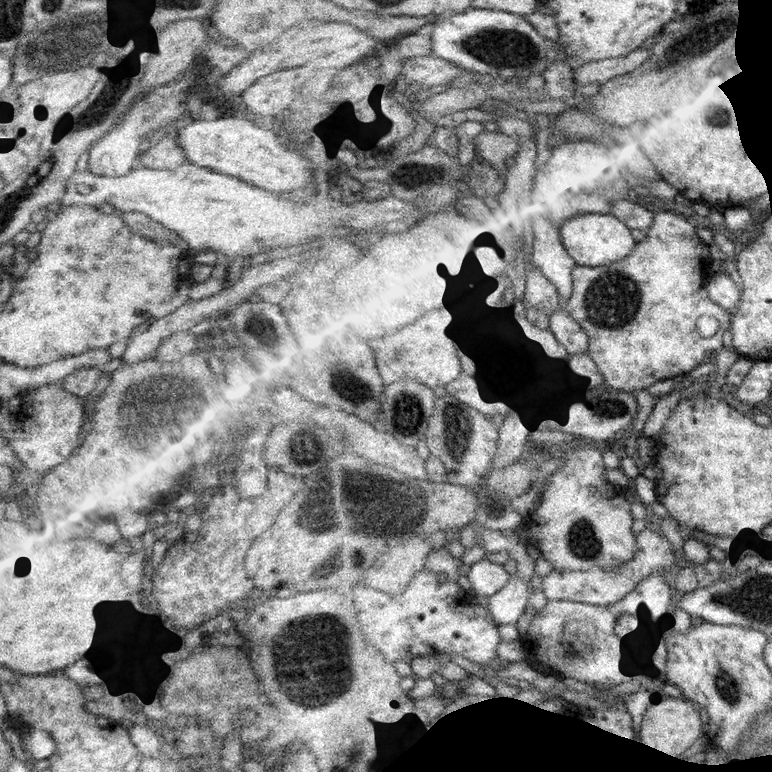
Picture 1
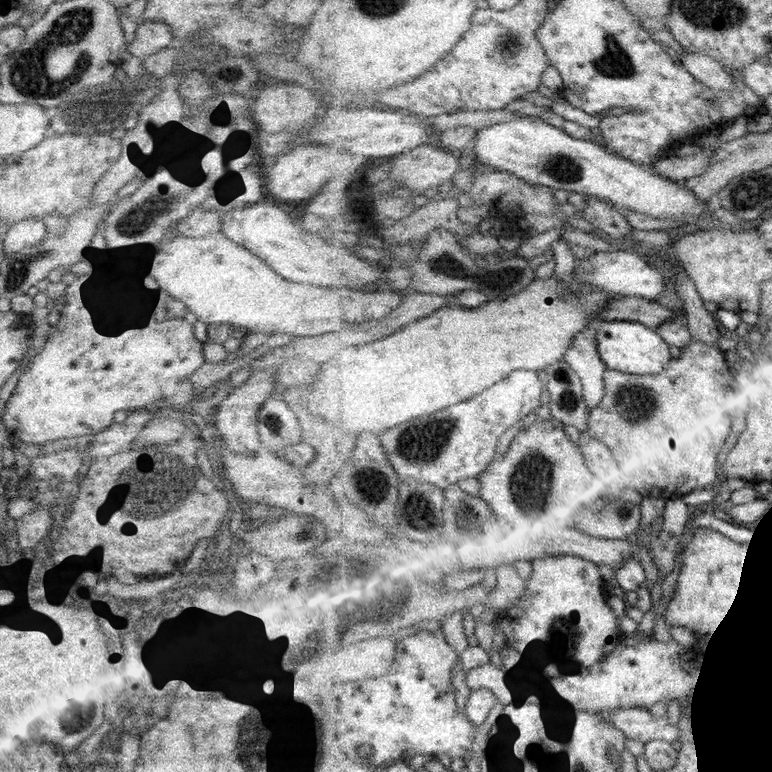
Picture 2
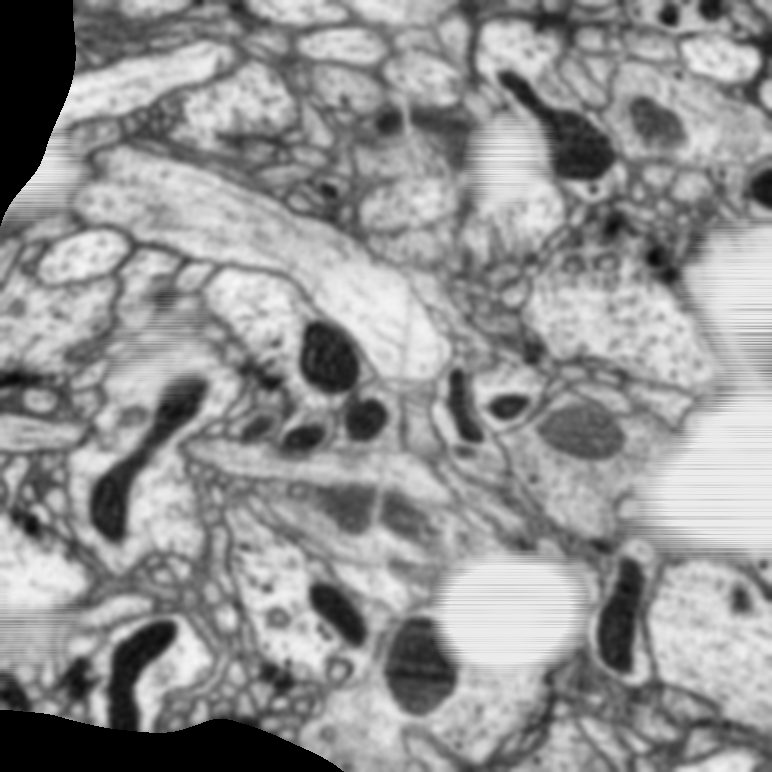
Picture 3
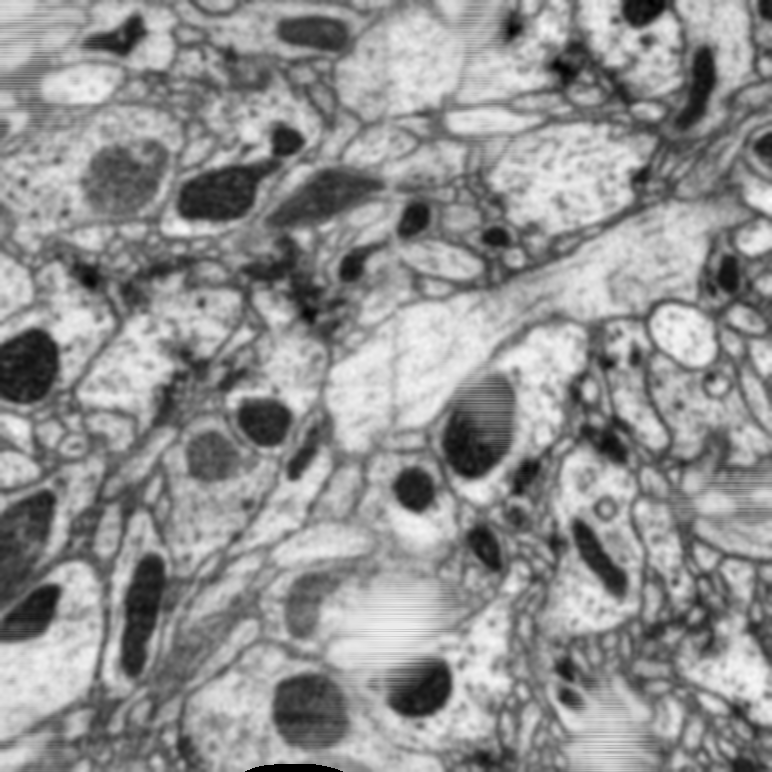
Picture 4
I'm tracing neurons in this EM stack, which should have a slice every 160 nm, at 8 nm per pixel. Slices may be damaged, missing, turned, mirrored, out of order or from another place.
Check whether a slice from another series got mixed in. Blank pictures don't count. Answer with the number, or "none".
none

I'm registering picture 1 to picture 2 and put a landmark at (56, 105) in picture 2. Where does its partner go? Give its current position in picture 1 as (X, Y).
(27, 43)

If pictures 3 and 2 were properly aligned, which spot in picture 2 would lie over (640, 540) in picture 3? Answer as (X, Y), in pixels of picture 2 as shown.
(97, 592)

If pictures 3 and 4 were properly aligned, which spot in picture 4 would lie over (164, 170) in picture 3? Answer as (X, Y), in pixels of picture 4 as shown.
(627, 237)

